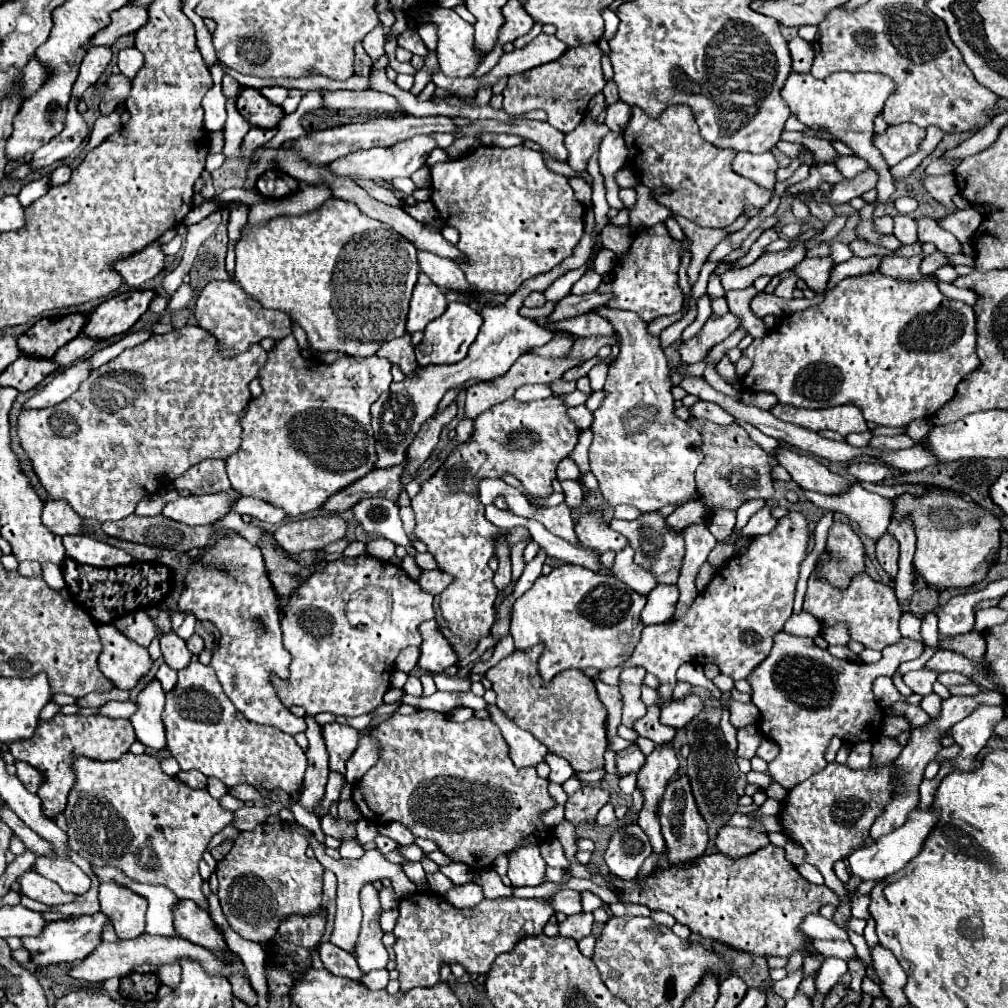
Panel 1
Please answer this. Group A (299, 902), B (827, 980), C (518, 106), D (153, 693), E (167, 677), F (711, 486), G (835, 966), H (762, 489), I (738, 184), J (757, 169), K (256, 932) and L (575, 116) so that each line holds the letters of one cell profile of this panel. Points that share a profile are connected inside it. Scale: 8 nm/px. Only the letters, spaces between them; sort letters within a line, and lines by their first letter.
A K
B G
C L
D
E
F H
I
J

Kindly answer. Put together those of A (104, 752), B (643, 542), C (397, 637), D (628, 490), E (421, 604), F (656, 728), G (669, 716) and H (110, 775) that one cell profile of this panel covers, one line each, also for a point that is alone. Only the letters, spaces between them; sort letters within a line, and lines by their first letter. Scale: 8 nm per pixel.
A
B
C E
D
F
G
H

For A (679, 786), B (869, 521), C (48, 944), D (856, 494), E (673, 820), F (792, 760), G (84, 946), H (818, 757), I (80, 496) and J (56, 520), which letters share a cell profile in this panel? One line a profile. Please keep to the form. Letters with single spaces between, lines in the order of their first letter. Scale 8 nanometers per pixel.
A E
B D
C G
F H
I
J

